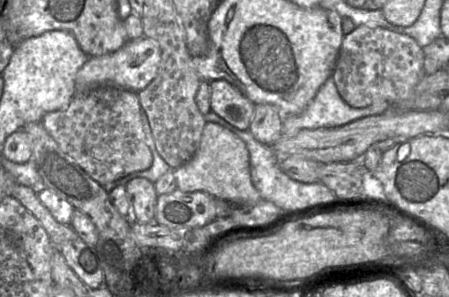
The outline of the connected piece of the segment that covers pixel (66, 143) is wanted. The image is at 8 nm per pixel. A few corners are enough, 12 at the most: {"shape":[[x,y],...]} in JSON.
{"shape":[[137,92],[76,93],[40,123],[103,186],[152,165]]}

